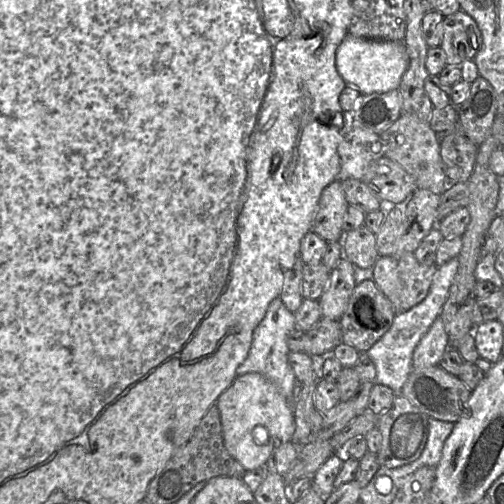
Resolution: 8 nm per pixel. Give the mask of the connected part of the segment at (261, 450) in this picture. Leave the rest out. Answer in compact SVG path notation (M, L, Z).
M250 372L237 375L230 386L219 396L218 406L223 443L228 453L247 471L265 467L270 455L282 444L291 441L295 430L293 407L278 388L259 373Z

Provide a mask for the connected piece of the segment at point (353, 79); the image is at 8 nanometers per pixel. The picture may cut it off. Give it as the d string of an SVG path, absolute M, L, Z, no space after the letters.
M347 34L336 51L336 67L339 74L348 85L356 87L362 95L398 89L408 64L404 41L371 40Z

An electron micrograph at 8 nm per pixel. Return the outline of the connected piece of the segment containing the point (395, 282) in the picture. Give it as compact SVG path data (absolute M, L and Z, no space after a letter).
M380 256L373 266L372 280L393 304L397 314L402 291L402 283L398 274L398 259L392 256Z

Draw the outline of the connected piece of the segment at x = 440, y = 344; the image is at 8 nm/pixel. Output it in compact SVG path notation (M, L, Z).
M438 317L428 332L417 344L412 356L412 370L425 369L439 365L439 362L450 346L444 324Z

